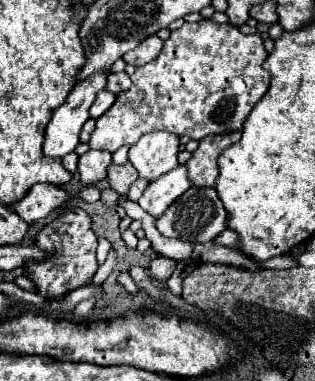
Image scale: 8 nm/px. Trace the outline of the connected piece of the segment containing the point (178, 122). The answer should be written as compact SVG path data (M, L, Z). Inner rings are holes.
M203 19L199 23L185 23L181 29L173 31L165 41L159 57L143 67L137 67L131 75L133 87L117 95L111 111L97 119L97 127L91 133L91 149L117 151L121 145L135 145L141 135L151 131L169 131L175 135L187 135L191 139L203 139L207 135L217 135L225 131L237 131L243 121L269 89L269 73L263 69L267 51L263 47L261 35L243 35L237 27L229 23L213 23Z

